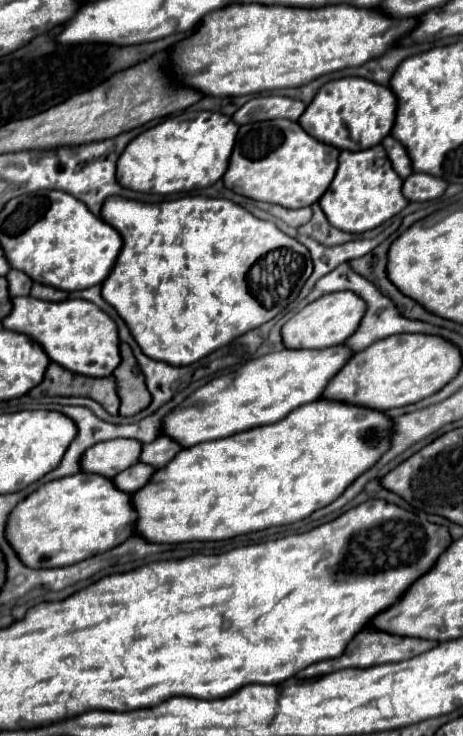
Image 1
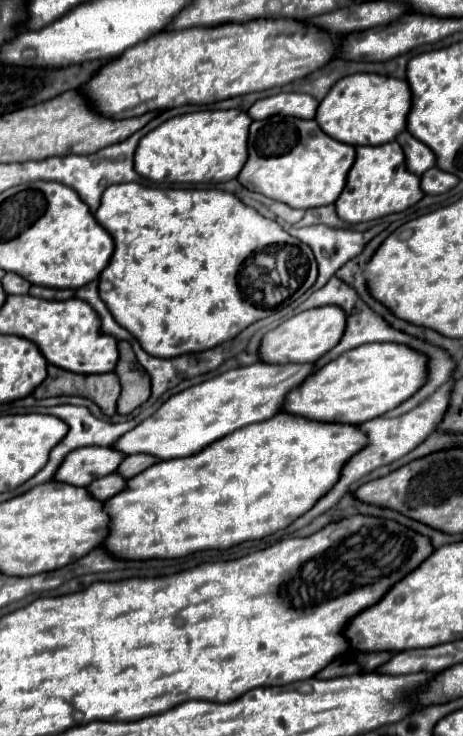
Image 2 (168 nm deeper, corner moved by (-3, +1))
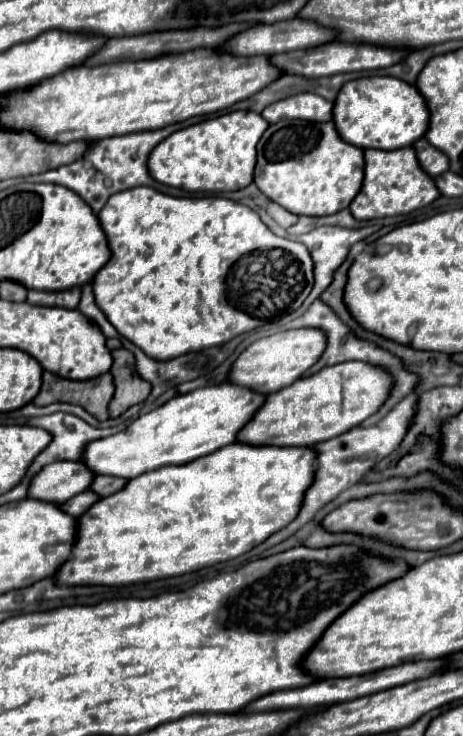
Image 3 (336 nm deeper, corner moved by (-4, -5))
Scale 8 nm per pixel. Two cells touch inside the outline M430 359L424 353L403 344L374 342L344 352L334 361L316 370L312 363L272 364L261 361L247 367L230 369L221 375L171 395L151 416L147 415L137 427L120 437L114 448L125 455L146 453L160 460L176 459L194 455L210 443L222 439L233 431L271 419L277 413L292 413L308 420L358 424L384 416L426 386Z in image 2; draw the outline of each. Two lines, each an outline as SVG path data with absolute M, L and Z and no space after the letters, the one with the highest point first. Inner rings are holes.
M374 342L361 345L359 348L342 353L340 357L330 361L321 369L316 370L313 375L310 375L300 385L300 388L287 393L284 412L301 415L307 417L308 420L361 425L370 419L384 416L387 411L395 409L426 386L429 362L430 359L427 355L403 344Z
M261 361L230 369L221 375L171 395L151 416L120 437L114 448L125 455L146 453L160 460L194 455L233 431L284 412L287 393L315 373L312 363L272 364Z

